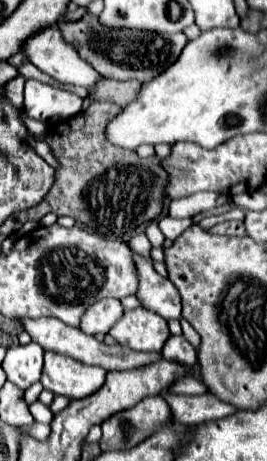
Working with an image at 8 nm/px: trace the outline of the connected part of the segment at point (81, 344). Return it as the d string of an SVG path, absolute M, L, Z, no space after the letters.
M43 318L43 320L21 320L21 324L25 326L25 330L29 332L29 336L33 338L33 342L41 344L43 350L51 350L51 352L57 352L57 354L65 354L73 360L79 360L83 364L89 364L89 366L101 366L105 368L107 372L119 372L119 370L133 370L133 368L141 368L141 366L147 366L147 364L153 364L157 360L161 360L163 356L159 352L133 352L121 344L105 344L105 342L99 342L95 340L93 336L81 332L79 328L73 328L73 326L67 326L63 324L61 320L57 318Z

